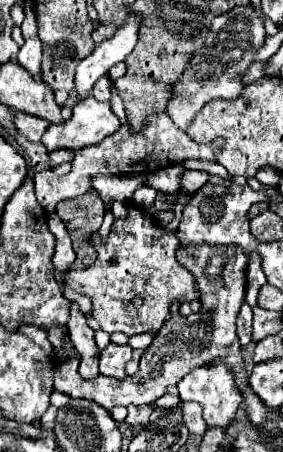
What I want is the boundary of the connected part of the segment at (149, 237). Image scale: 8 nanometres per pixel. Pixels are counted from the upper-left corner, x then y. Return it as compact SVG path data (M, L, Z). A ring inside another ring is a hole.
M127 204L127 218L117 218L107 238L101 238L99 232L91 236L95 262L83 270L71 270L65 274L63 280L69 288L91 298L91 316L99 322L101 330L109 334L123 332L127 336L157 332L169 318L169 306L173 300L189 302L199 298L193 274L175 258L179 240L159 228L161 224L145 208ZM135 296L143 300L141 306L133 306Z

